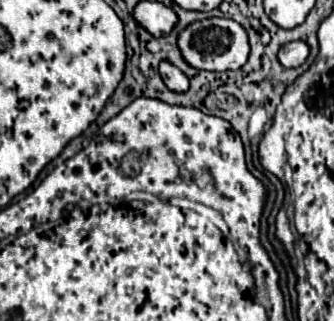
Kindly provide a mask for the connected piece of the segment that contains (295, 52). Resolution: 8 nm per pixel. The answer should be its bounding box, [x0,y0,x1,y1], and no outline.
[278,41,310,67]

